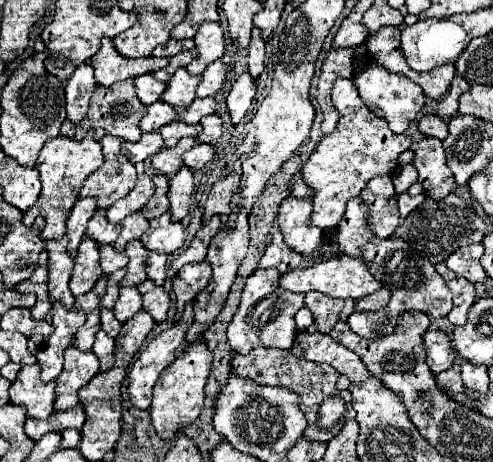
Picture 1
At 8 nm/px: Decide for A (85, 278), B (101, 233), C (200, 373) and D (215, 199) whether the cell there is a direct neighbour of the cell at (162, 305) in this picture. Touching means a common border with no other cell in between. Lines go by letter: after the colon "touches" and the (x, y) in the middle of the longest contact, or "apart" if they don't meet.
A: apart
B: apart
C: apart
D: apart

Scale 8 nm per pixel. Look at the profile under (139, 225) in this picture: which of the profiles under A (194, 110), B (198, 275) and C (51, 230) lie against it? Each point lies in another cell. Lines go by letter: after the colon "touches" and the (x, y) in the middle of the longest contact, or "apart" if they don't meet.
A: apart
B: apart
C: apart

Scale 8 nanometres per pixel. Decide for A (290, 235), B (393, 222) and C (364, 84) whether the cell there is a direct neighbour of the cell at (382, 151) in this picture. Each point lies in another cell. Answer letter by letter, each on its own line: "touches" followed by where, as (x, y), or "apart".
A: touches (311, 218)
B: touches (372, 178)
C: touches (359, 93)

